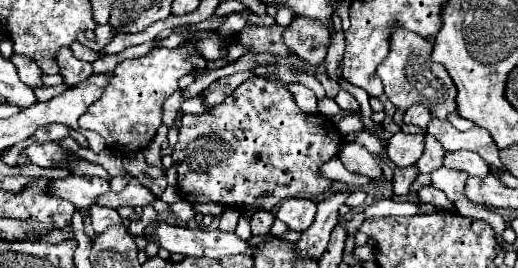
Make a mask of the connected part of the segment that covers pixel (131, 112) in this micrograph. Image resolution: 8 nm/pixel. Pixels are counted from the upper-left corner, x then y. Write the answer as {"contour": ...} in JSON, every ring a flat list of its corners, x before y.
{"contour":[[180,44,174,50,154,48,140,58,130,58,120,62,112,70,112,78,104,88,104,94,86,110,86,114,78,120,82,128,94,130,104,136,108,148,116,148,118,152,136,152,144,150,156,130,162,124,162,104,178,90,178,80,194,70,190,58,200,56,190,44]]}

